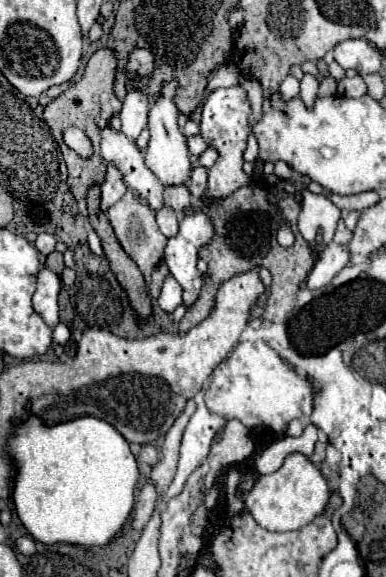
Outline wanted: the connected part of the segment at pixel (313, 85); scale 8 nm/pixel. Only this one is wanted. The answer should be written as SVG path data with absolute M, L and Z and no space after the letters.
M304 75L302 79L302 89L300 89L300 99L304 101L306 107L312 107L318 95L318 81L312 75Z

